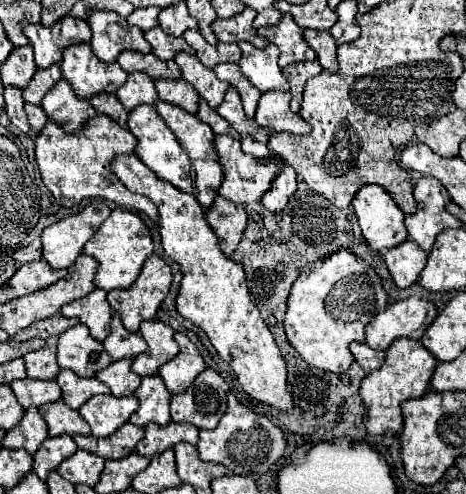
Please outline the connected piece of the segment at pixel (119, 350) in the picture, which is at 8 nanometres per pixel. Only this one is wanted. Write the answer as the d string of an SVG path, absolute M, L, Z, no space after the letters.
M118 313L112 315L112 331L110 331L110 335L106 337L106 341L102 345L114 361L126 359L126 357L134 359L140 353L144 353L146 347L148 347L140 333L130 333L130 331L124 329Z

